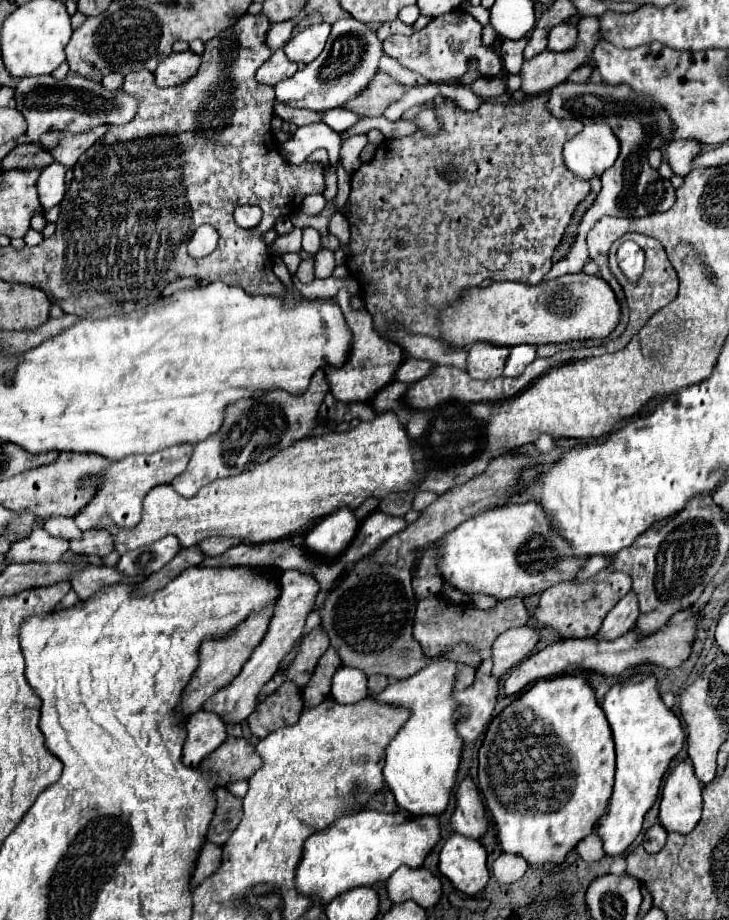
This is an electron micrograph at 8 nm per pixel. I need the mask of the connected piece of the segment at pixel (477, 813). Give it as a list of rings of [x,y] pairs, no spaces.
[[[467,776],[459,782],[455,792],[455,810],[451,816],[451,828],[457,834],[469,836],[469,838],[481,838],[487,826],[489,822],[485,818],[483,798],[475,782]]]

